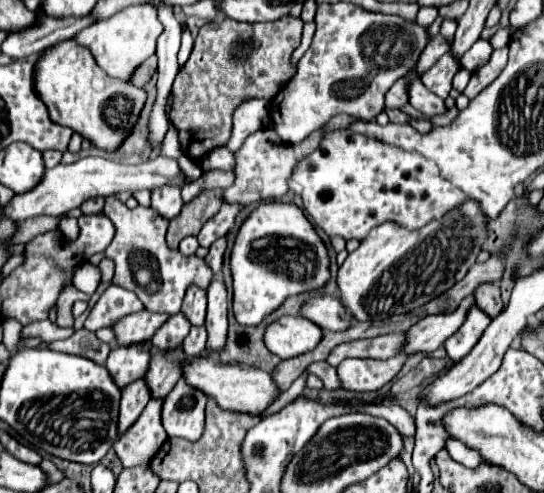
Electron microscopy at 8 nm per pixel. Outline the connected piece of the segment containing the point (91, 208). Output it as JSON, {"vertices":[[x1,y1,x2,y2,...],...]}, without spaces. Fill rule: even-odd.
{"vertices":[[90,198,80,208,84,214,98,214,104,208,104,198]]}

